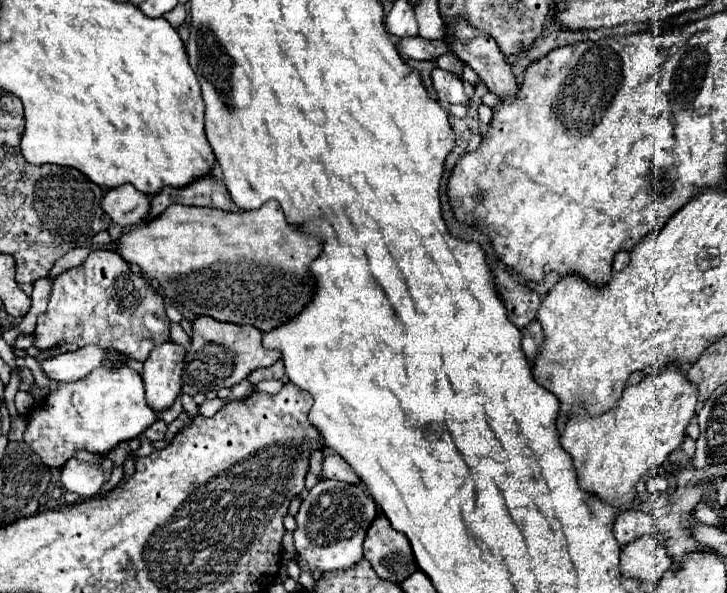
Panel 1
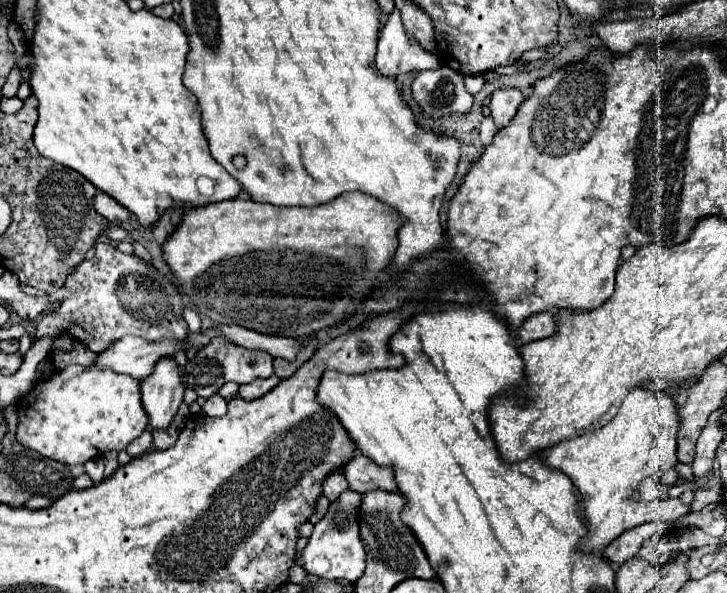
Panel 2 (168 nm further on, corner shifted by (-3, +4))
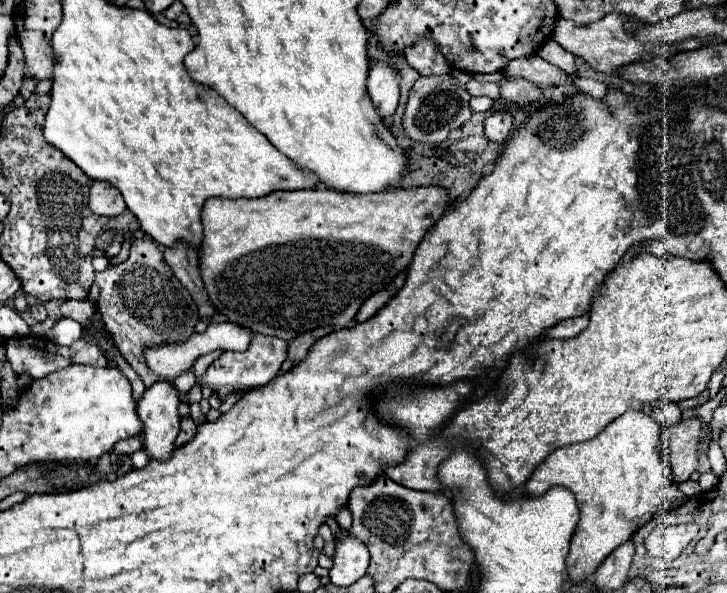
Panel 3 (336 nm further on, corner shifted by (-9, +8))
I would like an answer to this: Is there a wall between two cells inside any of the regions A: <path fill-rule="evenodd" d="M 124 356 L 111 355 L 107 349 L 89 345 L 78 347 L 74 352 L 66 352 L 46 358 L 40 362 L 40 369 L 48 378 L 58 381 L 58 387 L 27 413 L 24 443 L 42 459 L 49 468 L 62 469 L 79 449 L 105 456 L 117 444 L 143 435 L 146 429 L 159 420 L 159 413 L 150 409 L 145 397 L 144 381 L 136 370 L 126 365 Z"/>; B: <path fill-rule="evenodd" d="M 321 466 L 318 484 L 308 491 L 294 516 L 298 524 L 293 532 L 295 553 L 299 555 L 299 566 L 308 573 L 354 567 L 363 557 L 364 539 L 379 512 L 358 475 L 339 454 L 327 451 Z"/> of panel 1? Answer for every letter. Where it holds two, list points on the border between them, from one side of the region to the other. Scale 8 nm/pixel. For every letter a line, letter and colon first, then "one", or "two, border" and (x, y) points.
A: two, border (124, 362), (105, 362), (97, 365), (75, 381), (61, 381), (59, 383)
B: two, border (319, 479), (333, 478), (348, 483), (360, 483)

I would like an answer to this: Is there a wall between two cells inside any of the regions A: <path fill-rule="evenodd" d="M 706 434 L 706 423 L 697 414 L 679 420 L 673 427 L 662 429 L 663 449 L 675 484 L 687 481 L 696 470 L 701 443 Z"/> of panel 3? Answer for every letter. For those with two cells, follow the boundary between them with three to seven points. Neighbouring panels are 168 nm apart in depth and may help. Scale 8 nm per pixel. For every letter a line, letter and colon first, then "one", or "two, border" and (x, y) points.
A: one

